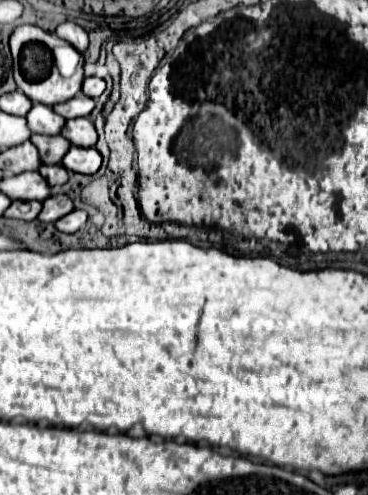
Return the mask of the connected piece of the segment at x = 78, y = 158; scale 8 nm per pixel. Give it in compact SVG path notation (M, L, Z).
M72 145L70 151L62 159L62 165L68 171L82 173L82 175L94 175L100 169L100 163L102 163L102 157L94 147L82 149L82 147Z

